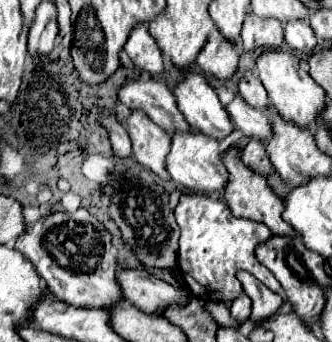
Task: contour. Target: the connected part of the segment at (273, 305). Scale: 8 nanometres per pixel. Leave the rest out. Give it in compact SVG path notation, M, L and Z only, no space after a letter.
M245 270L237 272L237 280L241 282L243 292L253 300L253 312L249 318L253 322L253 326L257 326L257 322L263 318L273 316L281 308L283 298L279 298L275 292L265 288L265 284L257 282L249 272L245 272Z

